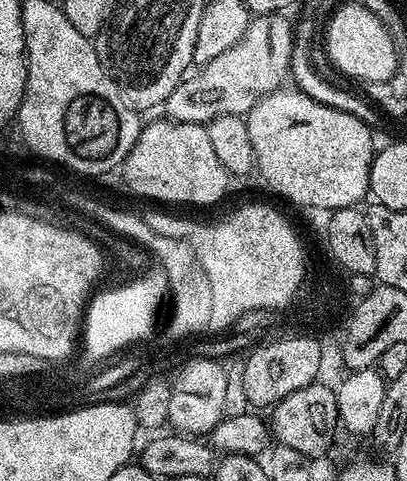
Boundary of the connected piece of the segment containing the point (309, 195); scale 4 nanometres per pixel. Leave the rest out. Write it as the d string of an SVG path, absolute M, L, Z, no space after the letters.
M287 90L266 95L245 116L258 174L263 174L264 181L277 194L284 195L301 209L320 207L333 212L362 204L362 199L366 200L369 195L369 169L377 150L377 143L371 140L372 128L347 112L318 103L301 90Z

